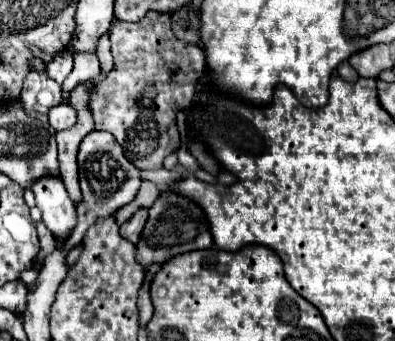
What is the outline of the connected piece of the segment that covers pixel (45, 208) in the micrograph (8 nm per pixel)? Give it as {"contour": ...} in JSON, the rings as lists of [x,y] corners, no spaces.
{"contour":[[[49,174],[33,184],[33,194],[37,208],[43,212],[43,222],[57,238],[67,238],[67,234],[77,224],[75,204],[71,202],[63,182]]]}

